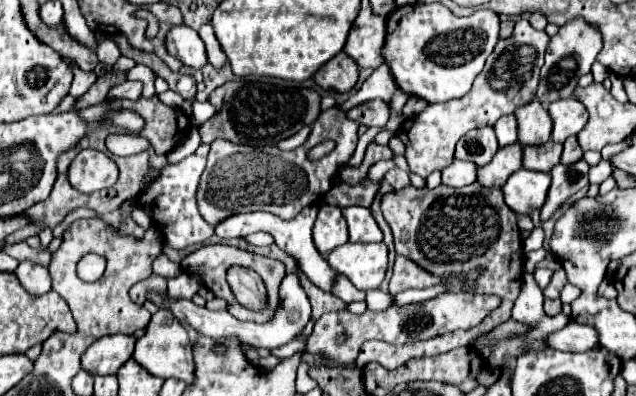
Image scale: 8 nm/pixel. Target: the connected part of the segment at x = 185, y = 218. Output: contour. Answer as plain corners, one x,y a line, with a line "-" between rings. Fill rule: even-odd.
196,154
184,158
184,162
180,164
166,166
164,170
160,170
156,180
152,180
136,198
136,204
146,210
154,226
160,230
164,244
168,244
174,250
202,244
214,234
214,228
208,226
204,218
200,218
200,212
196,208
196,186
198,186
200,174
204,172
204,166
206,166
206,158

